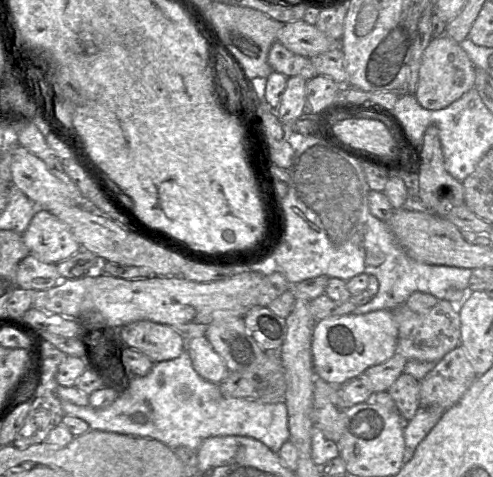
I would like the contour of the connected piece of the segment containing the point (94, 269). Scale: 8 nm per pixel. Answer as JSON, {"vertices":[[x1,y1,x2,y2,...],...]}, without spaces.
{"vertices":[[81,249,70,258,56,263,56,268,62,279,79,279,102,274,107,260]]}

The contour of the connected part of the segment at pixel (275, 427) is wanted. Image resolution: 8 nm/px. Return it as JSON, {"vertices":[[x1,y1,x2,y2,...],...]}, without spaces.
{"vertices":[[186,350,177,358,154,363,150,372,145,376,129,375,117,399,104,409,95,409,89,406,89,395,75,386,58,385,55,394,61,401,64,414,84,420,88,423,90,430,155,439,171,449,185,447,197,451,202,442,210,437,243,436,256,439,273,452,278,453,283,444,290,439,288,411,285,402,265,403,255,399,224,397,219,384,203,379,195,371]]}

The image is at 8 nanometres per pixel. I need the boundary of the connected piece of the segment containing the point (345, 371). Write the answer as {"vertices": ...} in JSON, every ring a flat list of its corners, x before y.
{"vertices":[[391,309,366,314,346,314,316,322,312,335,312,360,315,374,332,385,343,385,397,352,398,327]]}

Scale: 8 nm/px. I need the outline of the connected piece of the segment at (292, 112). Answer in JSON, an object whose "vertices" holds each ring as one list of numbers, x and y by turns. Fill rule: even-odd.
{"vertices":[[301,76,289,77,281,95,280,104,275,110,278,119,285,127,286,140,287,134,289,136,297,135,291,131,291,126,304,113,306,82,307,80]]}

